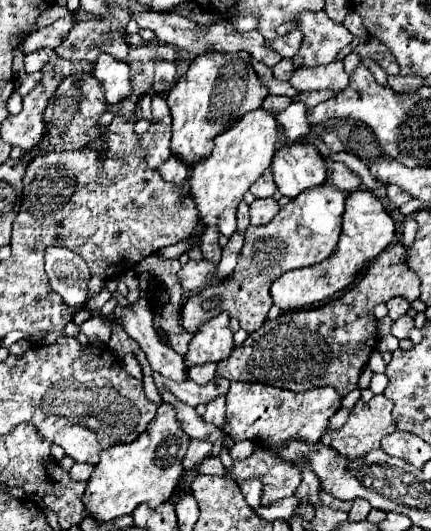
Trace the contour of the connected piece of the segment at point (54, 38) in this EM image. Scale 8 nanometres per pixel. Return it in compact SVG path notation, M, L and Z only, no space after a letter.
M62 18L62 20L56 20L54 24L46 26L46 28L40 28L40 30L34 30L30 32L24 42L22 42L22 52L28 54L28 52L34 52L38 48L56 48L64 36L70 32L74 20L72 18Z

